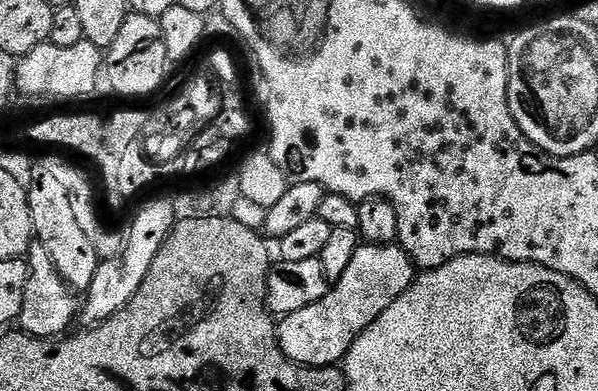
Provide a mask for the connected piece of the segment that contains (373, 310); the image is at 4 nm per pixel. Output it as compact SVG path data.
M358 244L355 259L351 259L339 280L332 282L329 293L323 295L319 303L311 303L311 307L303 307L303 311L286 313L280 318L277 338L283 355L296 365L312 369L344 362L355 339L367 331L367 327L371 327L371 323L375 323L375 319L379 319L379 315L383 315L403 291L409 289L414 276L414 263L400 244Z

